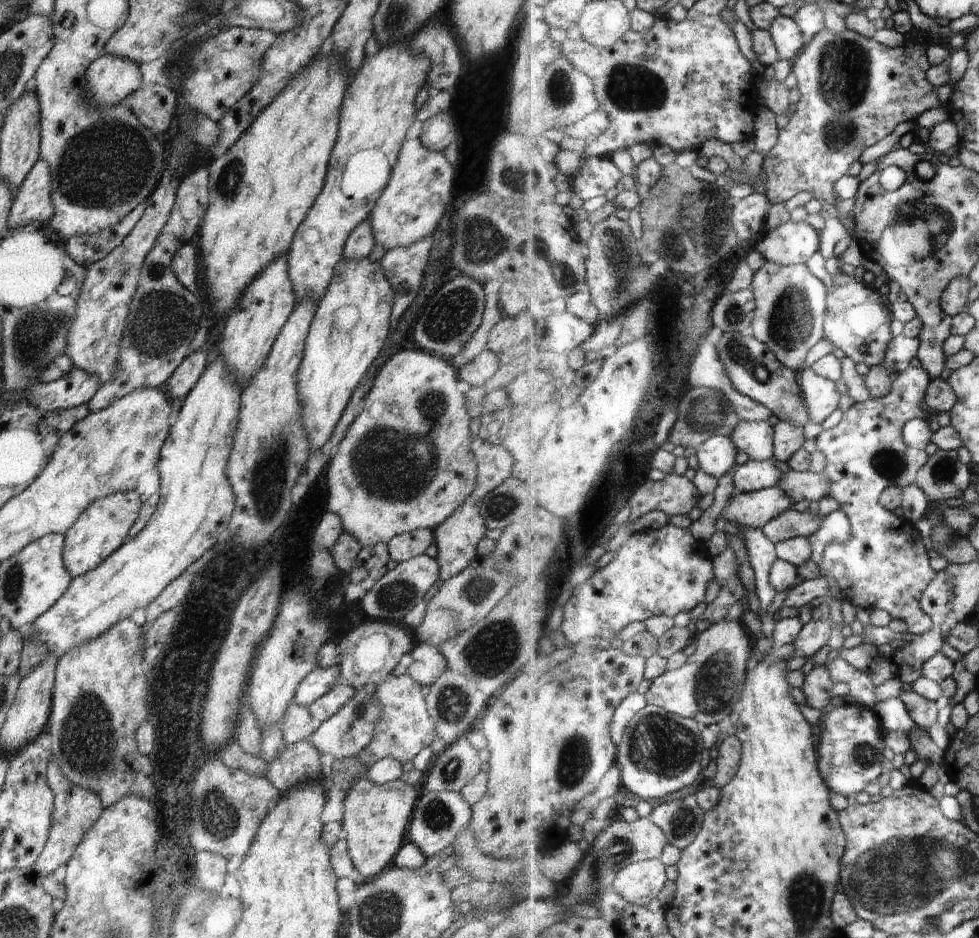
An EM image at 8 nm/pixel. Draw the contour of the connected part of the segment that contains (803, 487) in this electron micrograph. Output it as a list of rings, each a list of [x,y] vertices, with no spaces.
[[[791,469],[783,474],[780,487],[782,487],[794,500],[822,500],[828,496],[831,480],[824,473],[810,471],[795,471]]]

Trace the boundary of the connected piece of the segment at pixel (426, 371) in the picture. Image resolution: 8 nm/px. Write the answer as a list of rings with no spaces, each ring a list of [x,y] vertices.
[[[402,350],[396,356],[392,356],[382,370],[378,372],[372,390],[368,396],[361,402],[357,416],[349,426],[345,438],[338,444],[332,454],[334,462],[328,468],[328,513],[338,515],[344,533],[353,536],[362,547],[371,547],[378,543],[387,544],[389,539],[407,532],[418,529],[435,529],[442,524],[457,508],[460,508],[464,501],[474,492],[477,483],[477,462],[473,453],[471,444],[473,441],[470,435],[471,416],[467,411],[466,397],[457,387],[460,380],[457,374],[457,368],[451,364],[451,361],[440,358],[439,356],[428,354],[423,350]]]

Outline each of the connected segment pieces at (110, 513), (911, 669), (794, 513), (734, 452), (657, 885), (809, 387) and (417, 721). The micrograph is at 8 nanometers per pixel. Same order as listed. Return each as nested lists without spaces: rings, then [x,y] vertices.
[[[138,491],[118,493],[92,503],[74,526],[65,534],[63,563],[71,578],[76,578],[100,566],[111,554],[114,554],[129,535],[130,528],[136,522],[145,495]]]
[[[939,630],[918,636],[904,652],[894,652],[890,644],[878,646],[878,657],[891,659],[892,672],[906,685],[913,685],[925,676],[925,666],[942,648],[942,636]]]
[[[791,508],[783,515],[771,520],[763,529],[767,537],[778,544],[796,537],[811,537],[815,535],[825,523],[827,516],[813,514],[809,510],[802,511]]]
[[[715,435],[698,448],[699,466],[712,476],[726,476],[738,468],[740,451],[731,436]]]
[[[646,860],[628,866],[616,880],[616,892],[632,904],[650,906],[668,884],[668,872],[662,860]]]
[[[808,368],[802,374],[803,392],[808,396],[806,401],[811,409],[812,422],[824,424],[838,408],[842,394],[838,390],[838,384],[830,378],[822,376],[814,368]]]
[[[408,674],[391,675],[382,684],[376,686],[373,696],[377,699],[383,715],[377,718],[372,742],[354,757],[360,765],[370,768],[383,758],[397,760],[403,765],[412,762],[422,748],[431,746],[437,734],[433,718],[427,709],[427,702],[420,690],[422,690],[421,684],[412,680]]]

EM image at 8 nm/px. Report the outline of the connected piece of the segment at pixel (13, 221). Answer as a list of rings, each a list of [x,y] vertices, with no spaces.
[[[39,158],[15,194],[7,229],[50,222],[54,212],[51,180],[51,166]]]

